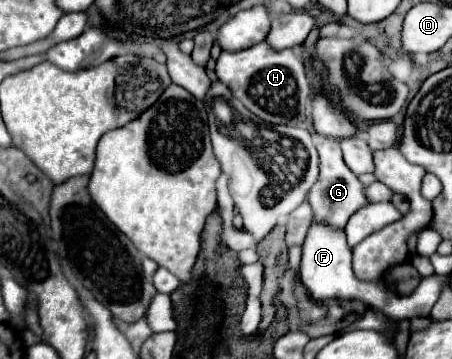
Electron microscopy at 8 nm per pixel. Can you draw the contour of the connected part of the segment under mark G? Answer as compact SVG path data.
M322 137L318 141L318 145L316 145L316 149L320 153L320 177L318 177L318 181L314 183L314 187L308 193L308 201L312 205L314 219L320 221L320 223L344 227L348 223L350 215L368 203L366 197L364 197L364 185L346 167L346 163L342 159L342 151L340 151L340 143L338 141Z

